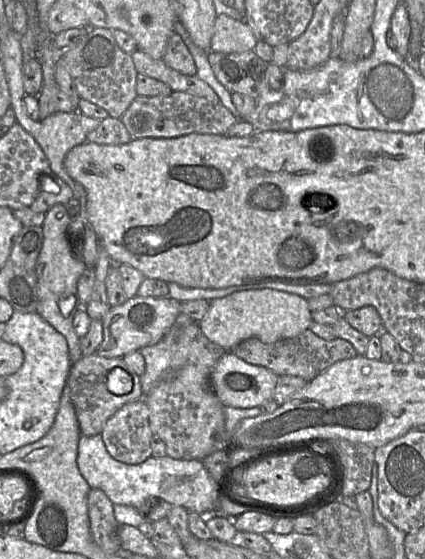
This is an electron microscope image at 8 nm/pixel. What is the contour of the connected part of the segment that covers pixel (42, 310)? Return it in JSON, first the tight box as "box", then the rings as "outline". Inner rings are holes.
{"box":[36,197,87,368],"outline":[[[72,197],[67,203],[57,203],[44,218],[43,245],[36,262],[37,288],[38,288],[38,313],[44,320],[61,333],[67,341],[70,368],[81,357],[80,338],[73,328],[73,318],[80,309],[77,297],[77,283],[82,273],[87,268],[82,260],[82,249],[74,242],[71,223],[80,211],[79,201]]]}

